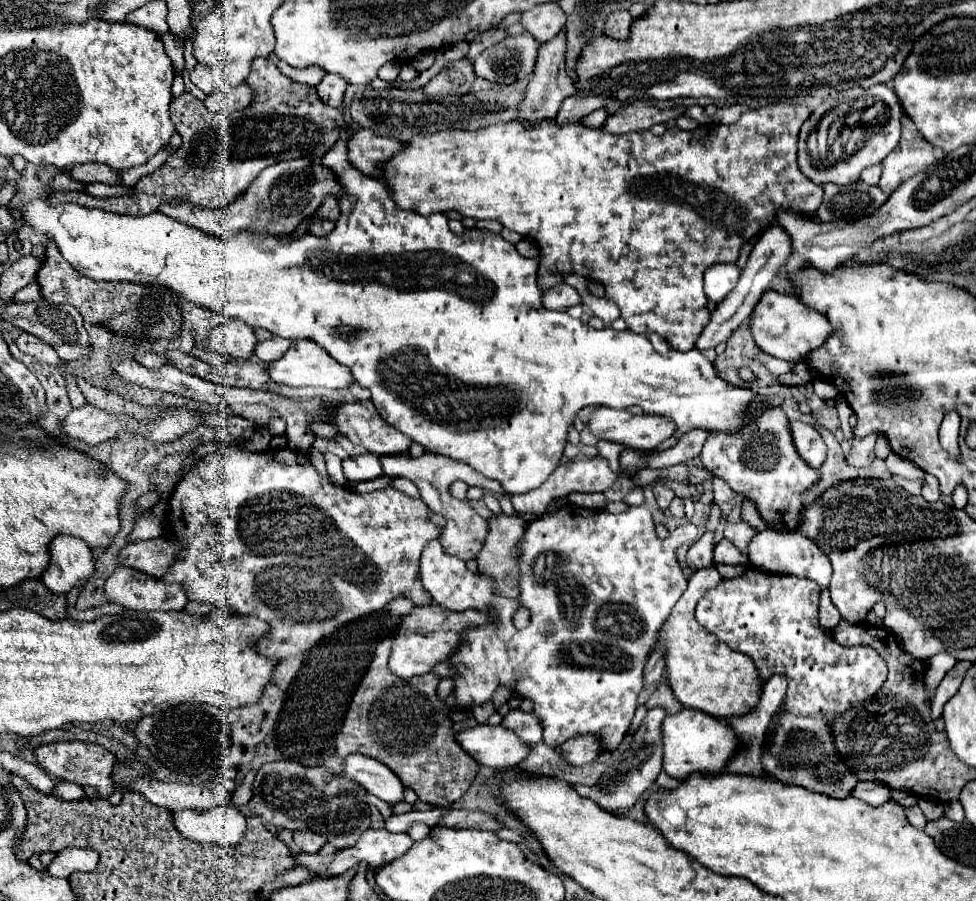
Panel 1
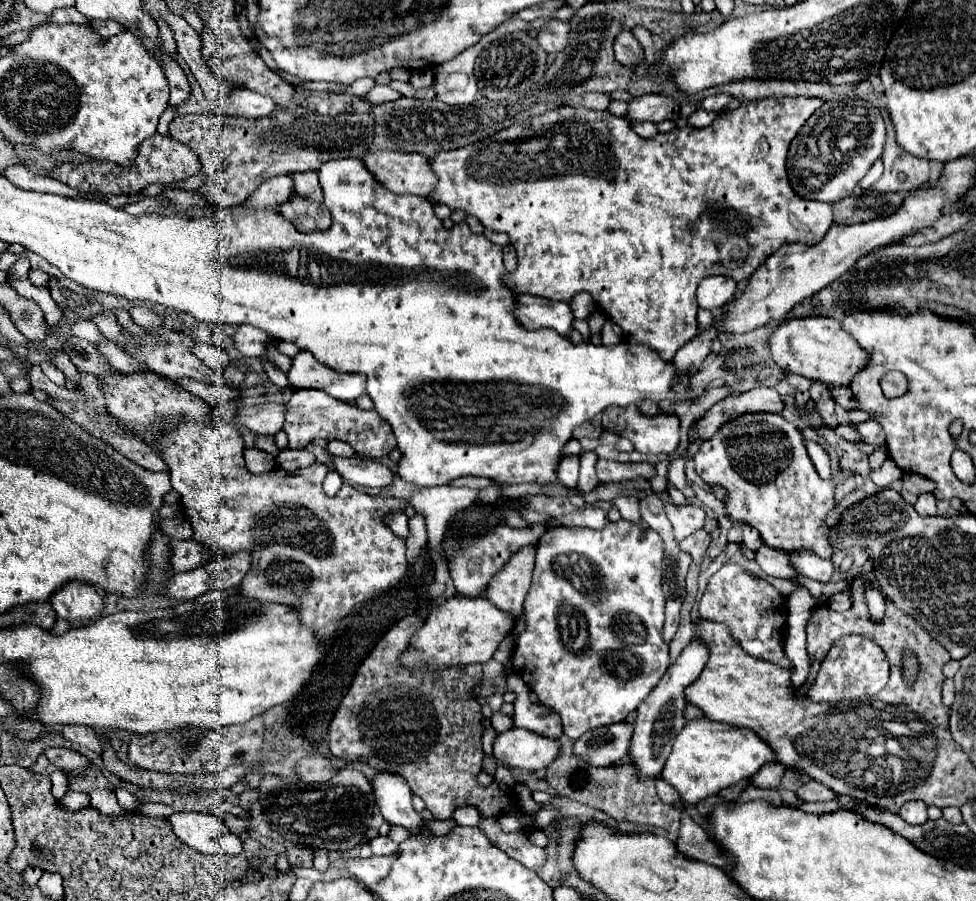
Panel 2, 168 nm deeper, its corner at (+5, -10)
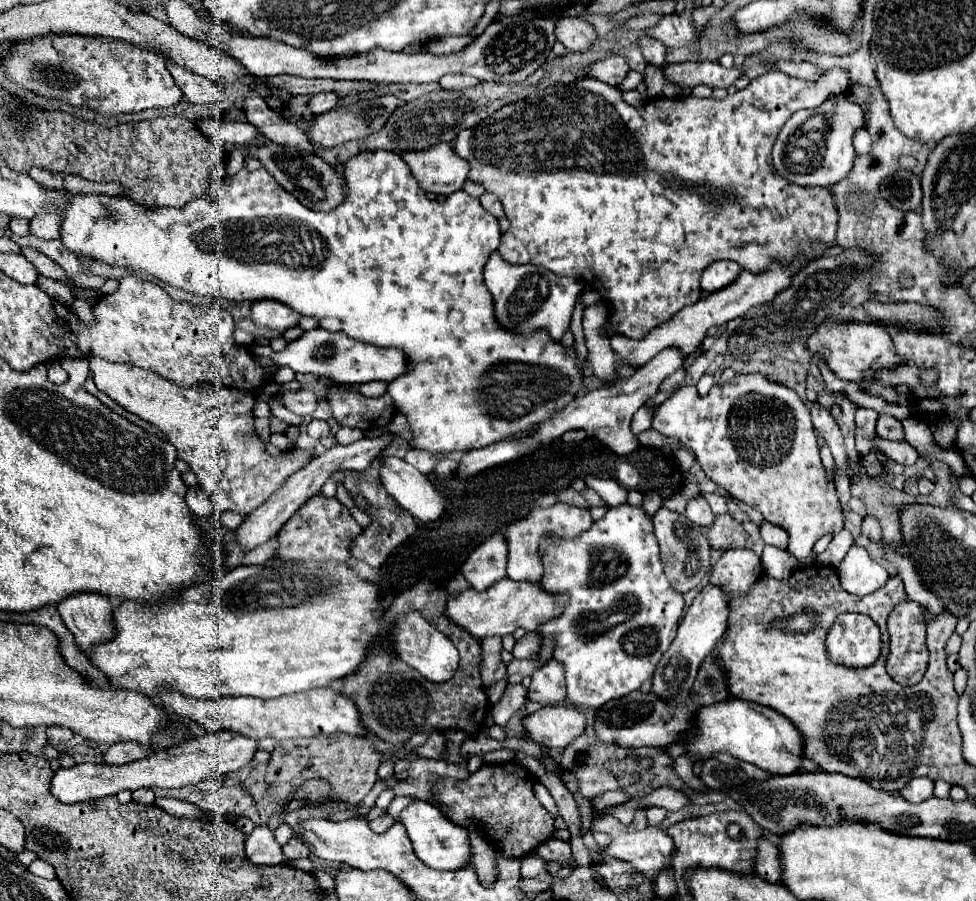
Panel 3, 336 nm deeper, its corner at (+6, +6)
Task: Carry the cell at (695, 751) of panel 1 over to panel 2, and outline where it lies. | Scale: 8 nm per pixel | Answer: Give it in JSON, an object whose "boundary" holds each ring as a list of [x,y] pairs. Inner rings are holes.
{"boundary":[[[709,718],[691,720],[677,736],[667,760],[667,782],[671,782],[687,804],[717,794],[719,790],[753,776],[761,766],[777,762],[775,752],[749,728],[735,728]]]}

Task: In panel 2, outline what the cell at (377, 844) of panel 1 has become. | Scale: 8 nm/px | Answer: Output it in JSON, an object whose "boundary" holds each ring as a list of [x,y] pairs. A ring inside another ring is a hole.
{"boundary":[[[377,836],[375,840],[369,840],[369,846],[373,848],[373,854],[391,854],[397,848],[389,836]]]}

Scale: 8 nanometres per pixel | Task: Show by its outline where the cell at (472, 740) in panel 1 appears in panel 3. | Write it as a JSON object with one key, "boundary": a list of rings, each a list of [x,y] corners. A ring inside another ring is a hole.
{"boundary":[[[546,706],[522,718],[520,724],[532,742],[550,750],[550,748],[566,748],[570,740],[578,738],[584,732],[586,720],[578,708]]]}

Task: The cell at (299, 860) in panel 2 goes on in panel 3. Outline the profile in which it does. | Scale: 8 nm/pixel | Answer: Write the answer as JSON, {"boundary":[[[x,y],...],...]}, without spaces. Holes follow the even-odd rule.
{"boundary":[[[296,836],[290,838],[290,842],[282,848],[282,852],[286,858],[308,858],[310,856],[308,844],[302,844],[302,838],[296,838]]]}

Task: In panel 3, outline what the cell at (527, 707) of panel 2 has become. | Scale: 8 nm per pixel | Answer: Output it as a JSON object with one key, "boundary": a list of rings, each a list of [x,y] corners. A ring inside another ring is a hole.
{"boundary":[[[550,660],[546,666],[532,674],[532,684],[528,688],[528,700],[542,706],[560,706],[566,698],[564,668],[560,662]]]}

